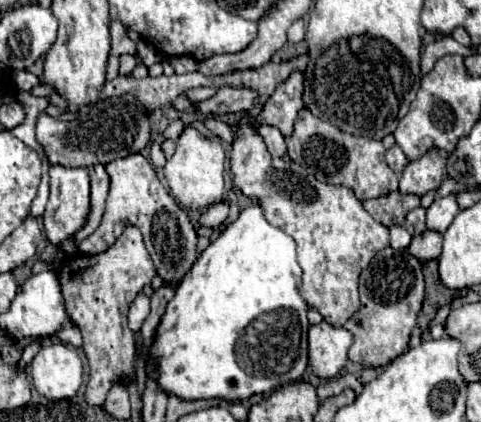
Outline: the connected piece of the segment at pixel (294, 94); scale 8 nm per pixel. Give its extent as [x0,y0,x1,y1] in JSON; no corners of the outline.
[257,72,303,138]

